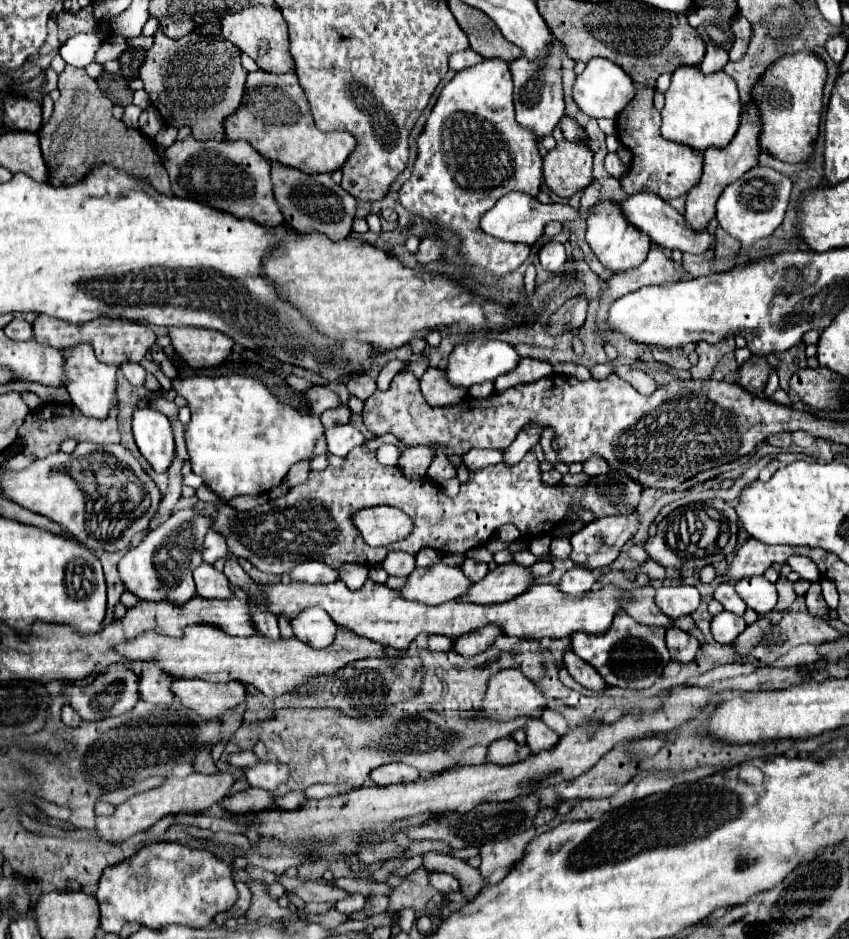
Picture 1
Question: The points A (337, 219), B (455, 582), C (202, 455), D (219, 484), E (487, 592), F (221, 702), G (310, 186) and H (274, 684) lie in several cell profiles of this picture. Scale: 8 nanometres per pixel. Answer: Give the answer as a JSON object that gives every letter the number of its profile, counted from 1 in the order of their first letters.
{"A":1,"B":2,"C":3,"D":3,"E":4,"F":5,"G":1,"H":6}

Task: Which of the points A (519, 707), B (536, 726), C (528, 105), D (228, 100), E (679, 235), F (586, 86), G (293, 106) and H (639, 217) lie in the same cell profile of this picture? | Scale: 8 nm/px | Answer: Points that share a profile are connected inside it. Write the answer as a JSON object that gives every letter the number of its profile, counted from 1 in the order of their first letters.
{"A":1,"B":2,"C":3,"D":4,"E":5,"F":6,"G":7,"H":5}

